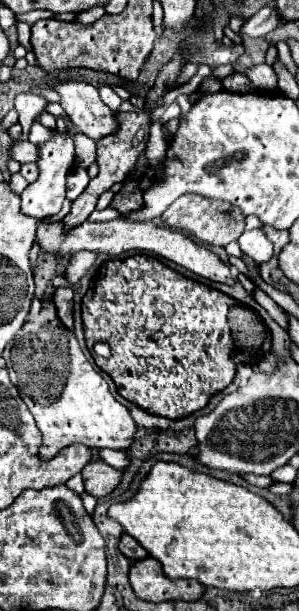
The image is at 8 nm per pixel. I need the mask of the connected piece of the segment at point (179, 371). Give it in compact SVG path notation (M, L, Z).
M136 254L126 260L108 260L98 268L90 290L82 300L86 344L90 352L98 340L110 344L112 356L108 360L96 356L94 352L92 356L98 368L114 380L120 396L150 414L184 418L202 410L216 392L222 392L234 380L238 366L244 362L244 358L236 352L226 324L228 298L228 294L186 278L146 254Z

